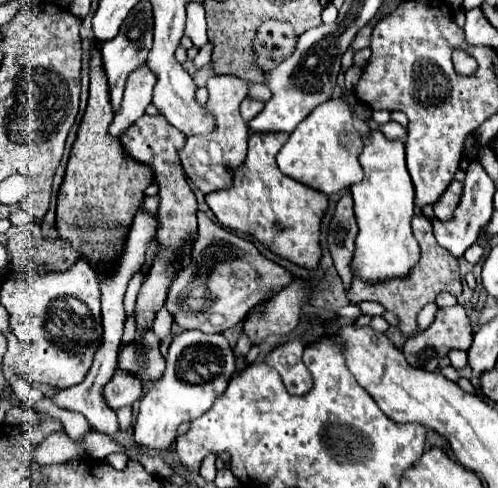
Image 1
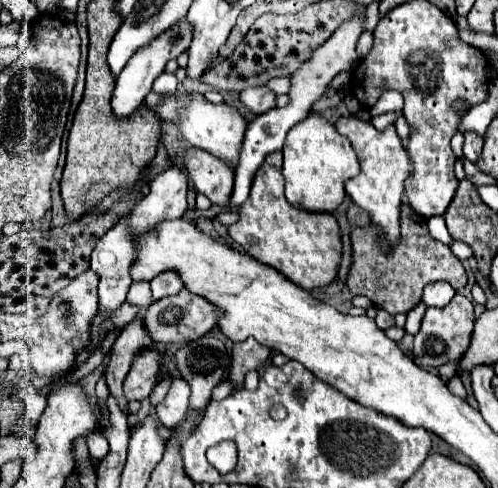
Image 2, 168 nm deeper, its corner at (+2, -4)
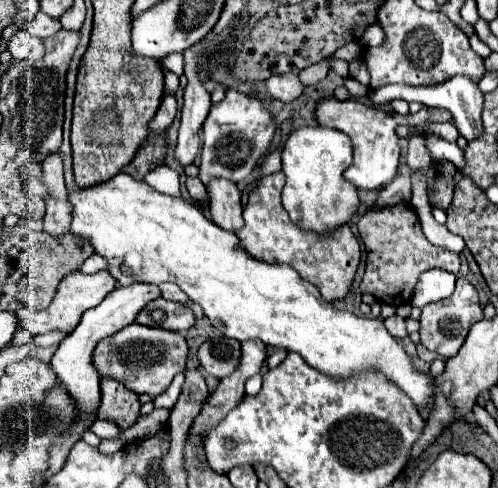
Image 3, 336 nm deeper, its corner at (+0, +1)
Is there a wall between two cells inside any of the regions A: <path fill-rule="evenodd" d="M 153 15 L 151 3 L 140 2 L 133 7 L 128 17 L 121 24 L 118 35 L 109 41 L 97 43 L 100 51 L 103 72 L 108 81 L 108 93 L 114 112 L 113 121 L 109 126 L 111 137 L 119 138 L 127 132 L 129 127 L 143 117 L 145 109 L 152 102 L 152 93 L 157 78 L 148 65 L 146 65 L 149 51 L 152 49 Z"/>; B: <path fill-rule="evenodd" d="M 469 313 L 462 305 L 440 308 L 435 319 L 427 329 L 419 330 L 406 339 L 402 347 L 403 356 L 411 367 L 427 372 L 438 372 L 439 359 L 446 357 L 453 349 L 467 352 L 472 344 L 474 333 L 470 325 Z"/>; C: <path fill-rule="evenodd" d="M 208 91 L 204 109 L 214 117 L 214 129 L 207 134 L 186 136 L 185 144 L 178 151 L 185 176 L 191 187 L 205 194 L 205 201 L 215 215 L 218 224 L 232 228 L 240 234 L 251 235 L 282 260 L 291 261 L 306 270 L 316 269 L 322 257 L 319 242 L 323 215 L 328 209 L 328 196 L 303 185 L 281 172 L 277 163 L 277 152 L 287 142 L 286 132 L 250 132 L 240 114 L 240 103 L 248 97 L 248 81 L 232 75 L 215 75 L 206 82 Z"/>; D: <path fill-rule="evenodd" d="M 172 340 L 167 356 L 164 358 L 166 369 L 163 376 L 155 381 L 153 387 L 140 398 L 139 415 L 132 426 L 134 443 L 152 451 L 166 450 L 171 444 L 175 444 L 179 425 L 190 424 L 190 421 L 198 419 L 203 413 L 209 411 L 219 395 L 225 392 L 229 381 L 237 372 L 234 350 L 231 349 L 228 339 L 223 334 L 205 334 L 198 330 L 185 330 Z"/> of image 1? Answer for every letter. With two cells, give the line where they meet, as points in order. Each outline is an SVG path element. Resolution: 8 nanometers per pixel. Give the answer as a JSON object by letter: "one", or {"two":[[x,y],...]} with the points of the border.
{"A":{"two":[[145,65],[140,65],[128,75],[124,84],[120,106],[114,113]]},"B":"one","C":{"two":[[249,131],[246,154],[244,159],[234,169],[231,184],[226,188],[205,194]]},"D":"one"}

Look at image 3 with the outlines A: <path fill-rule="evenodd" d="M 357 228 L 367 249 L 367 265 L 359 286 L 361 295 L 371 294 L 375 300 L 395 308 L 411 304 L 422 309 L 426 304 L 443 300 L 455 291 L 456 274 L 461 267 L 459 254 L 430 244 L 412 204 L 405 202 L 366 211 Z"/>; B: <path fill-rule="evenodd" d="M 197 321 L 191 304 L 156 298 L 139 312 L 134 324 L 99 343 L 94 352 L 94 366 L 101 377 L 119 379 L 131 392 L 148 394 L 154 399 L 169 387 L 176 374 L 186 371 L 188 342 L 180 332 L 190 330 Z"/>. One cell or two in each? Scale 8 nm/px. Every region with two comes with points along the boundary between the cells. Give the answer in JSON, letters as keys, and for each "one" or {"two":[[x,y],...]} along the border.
{"A":{"two":[[455,275],[436,267],[427,269],[418,278],[410,303]]},"B":{"two":[[135,322],[157,327],[179,333]]}}

